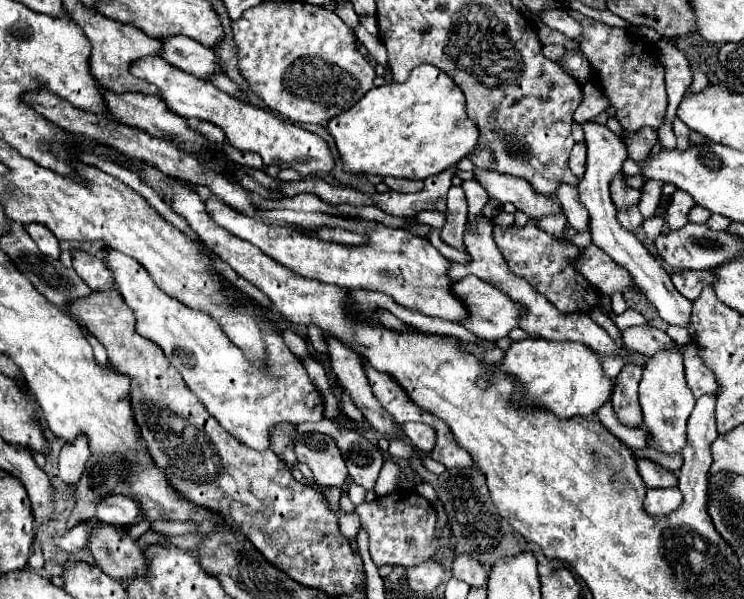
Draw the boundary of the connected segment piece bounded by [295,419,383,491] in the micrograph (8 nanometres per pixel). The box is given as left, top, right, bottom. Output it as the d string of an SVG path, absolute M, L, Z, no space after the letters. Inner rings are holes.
M323 419L319 423L300 423L295 427L297 436L307 435L311 432L331 435L337 441L337 447L341 449L341 455L347 463L351 479L367 491L371 491L375 487L379 471L383 467L383 455L379 453L379 449L375 445L371 445L369 439L365 439L357 431L345 429L329 419Z

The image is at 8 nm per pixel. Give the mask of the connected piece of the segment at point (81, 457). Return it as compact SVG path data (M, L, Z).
M79 437L75 439L75 443L65 445L59 455L59 477L67 485L75 485L85 469L87 459L89 459L89 449L85 437Z

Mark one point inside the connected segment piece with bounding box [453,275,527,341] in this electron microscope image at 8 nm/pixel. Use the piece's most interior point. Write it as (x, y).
(493, 314)

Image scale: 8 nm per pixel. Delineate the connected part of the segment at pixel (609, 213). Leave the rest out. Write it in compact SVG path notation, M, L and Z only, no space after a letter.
M589 121L589 123L583 125L583 131L585 131L585 145L587 145L587 171L585 171L583 179L579 181L579 185L577 185L577 191L579 191L581 203L587 207L589 215L591 215L593 243L597 247L601 247L617 265L621 265L623 269L629 271L633 283L657 307L657 311L659 311L659 315L663 317L665 323L687 327L693 303L689 299L685 299L679 291L675 291L675 287L671 283L671 277L657 263L657 259L653 259L649 255L649 251L639 243L639 239L631 231L623 229L619 225L617 217L615 217L615 205L613 205L611 195L609 195L609 183L621 171L623 163L629 159L627 147L623 145L623 141L615 133L611 133L601 123Z

